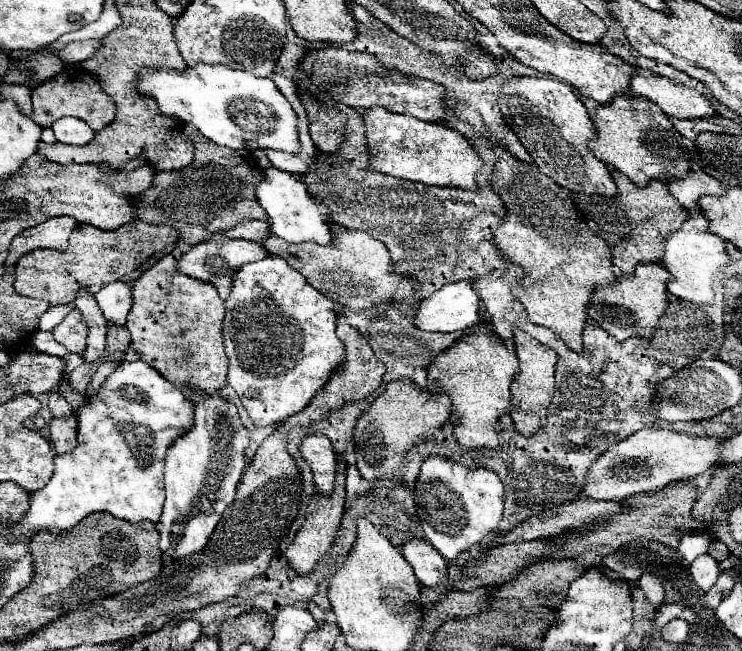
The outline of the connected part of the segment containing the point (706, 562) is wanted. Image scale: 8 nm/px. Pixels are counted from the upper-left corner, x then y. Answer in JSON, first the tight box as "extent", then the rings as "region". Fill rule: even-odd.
{"extent":[690,553,720,587],"region":[[[706,553],[706,555],[696,557],[690,563],[690,573],[698,587],[712,587],[720,575],[720,569],[718,569],[718,563]]]}

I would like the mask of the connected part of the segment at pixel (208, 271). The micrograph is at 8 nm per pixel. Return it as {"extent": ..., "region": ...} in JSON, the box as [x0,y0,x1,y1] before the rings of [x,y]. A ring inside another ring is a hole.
{"extent":[176,235,268,299],"region":[[[214,235],[212,239],[202,241],[198,245],[192,245],[190,251],[182,253],[178,263],[176,263],[176,271],[182,273],[182,275],[200,279],[200,281],[208,281],[218,291],[218,295],[222,299],[226,299],[230,289],[232,289],[232,277],[234,277],[236,269],[240,265],[252,263],[252,261],[260,261],[264,257],[268,257],[268,251],[264,251],[264,247],[260,243],[244,241],[244,239],[228,239],[228,237]]]}

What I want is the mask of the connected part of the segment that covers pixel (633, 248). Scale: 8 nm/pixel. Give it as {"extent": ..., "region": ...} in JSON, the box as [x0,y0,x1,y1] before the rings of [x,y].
{"extent":[568,169,688,273],"region":[[[610,169],[610,173],[618,187],[616,197],[568,193],[578,211],[586,215],[584,221],[588,227],[612,247],[612,263],[624,273],[632,273],[636,263],[660,261],[660,253],[664,253],[664,237],[680,229],[684,217],[688,217],[688,211],[668,193],[668,189],[664,189],[664,183],[658,179],[650,179],[646,187],[640,187],[616,169]]]}

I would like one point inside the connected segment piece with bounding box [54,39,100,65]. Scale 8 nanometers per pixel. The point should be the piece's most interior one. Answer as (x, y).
(73, 52)

